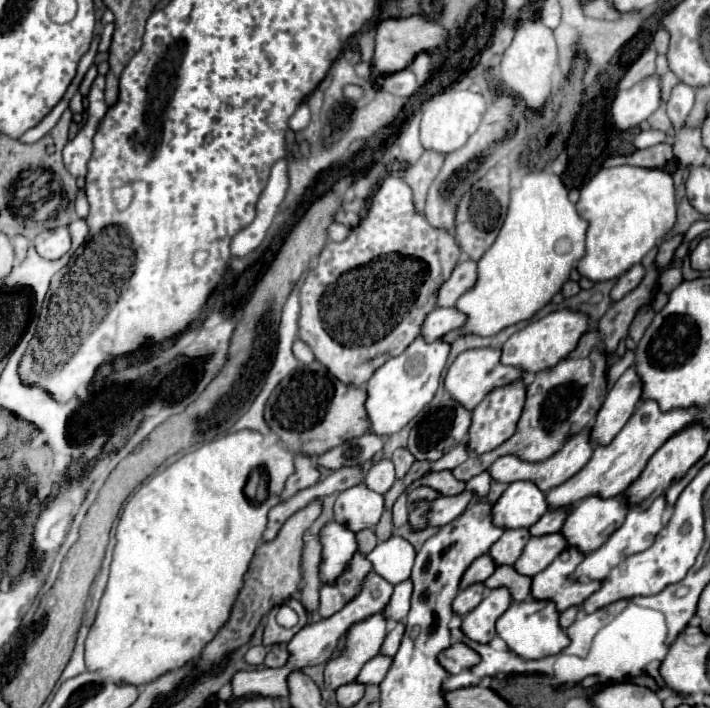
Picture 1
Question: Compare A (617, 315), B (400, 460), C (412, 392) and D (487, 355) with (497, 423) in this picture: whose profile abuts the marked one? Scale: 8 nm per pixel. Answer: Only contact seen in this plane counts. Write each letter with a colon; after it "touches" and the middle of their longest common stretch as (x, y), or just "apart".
A: touches (515, 428)
B: apart
C: apart
D: touches (496, 389)

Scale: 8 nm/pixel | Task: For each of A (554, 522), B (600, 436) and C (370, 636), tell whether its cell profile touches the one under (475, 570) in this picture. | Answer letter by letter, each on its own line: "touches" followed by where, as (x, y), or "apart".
A: apart
B: apart
C: apart

